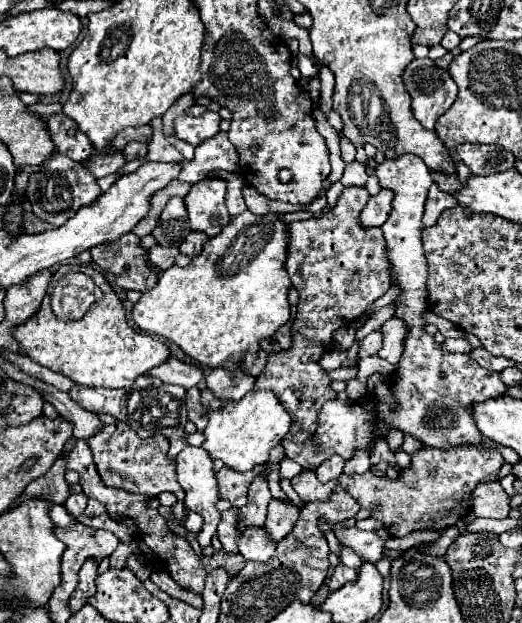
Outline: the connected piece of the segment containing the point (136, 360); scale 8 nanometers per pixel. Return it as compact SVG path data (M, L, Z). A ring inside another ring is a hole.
M62 265L56 271L56 281L72 271L80 271L92 277L96 287L102 289L104 297L94 301L92 309L88 309L82 319L62 321L54 317L50 307L50 295L46 295L40 313L36 313L32 321L26 321L24 325L20 325L20 329L16 329L16 341L20 341L20 347L26 351L26 355L56 373L64 373L78 385L108 389L130 389L136 377L168 361L170 349L162 339L150 337L128 325L126 309L120 297L114 293L112 285L98 269L90 265Z

